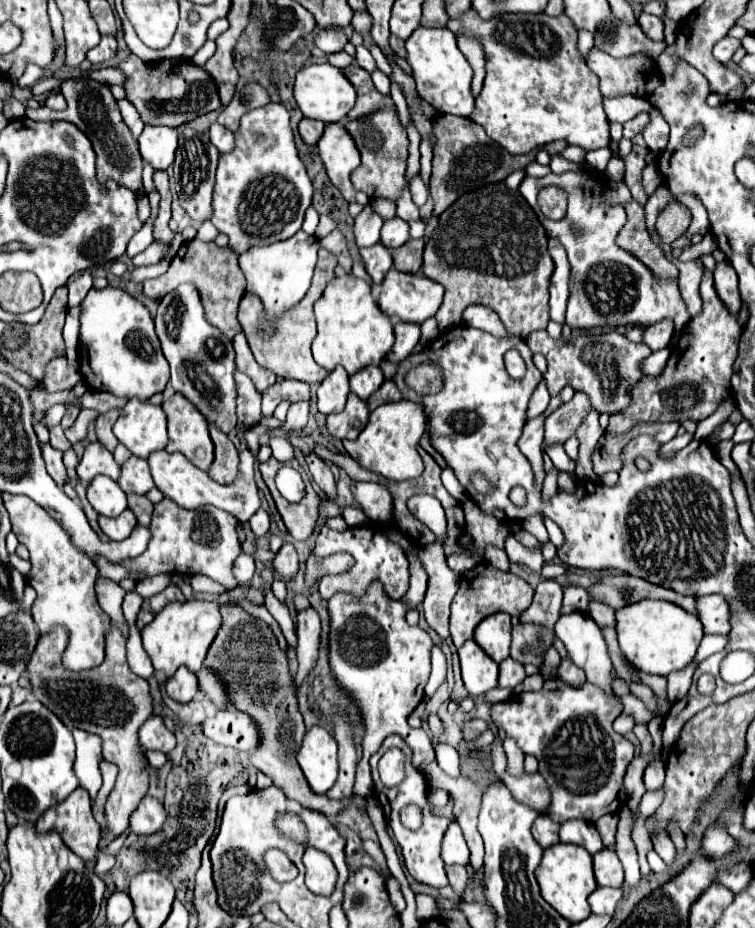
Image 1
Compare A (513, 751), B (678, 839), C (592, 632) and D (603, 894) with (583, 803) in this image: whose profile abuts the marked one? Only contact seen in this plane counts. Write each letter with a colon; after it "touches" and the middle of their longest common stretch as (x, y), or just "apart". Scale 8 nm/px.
A: touches (517, 744)
B: apart
C: touches (603, 689)
D: apart

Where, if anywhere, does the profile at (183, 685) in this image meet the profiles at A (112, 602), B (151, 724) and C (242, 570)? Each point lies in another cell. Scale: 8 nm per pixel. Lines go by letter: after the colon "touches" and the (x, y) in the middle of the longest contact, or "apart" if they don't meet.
A: apart
B: apart
C: apart

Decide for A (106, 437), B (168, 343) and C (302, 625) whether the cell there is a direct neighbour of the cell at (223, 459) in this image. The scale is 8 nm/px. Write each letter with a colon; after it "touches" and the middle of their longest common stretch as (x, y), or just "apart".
A: apart
B: touches (217, 428)
C: apart

